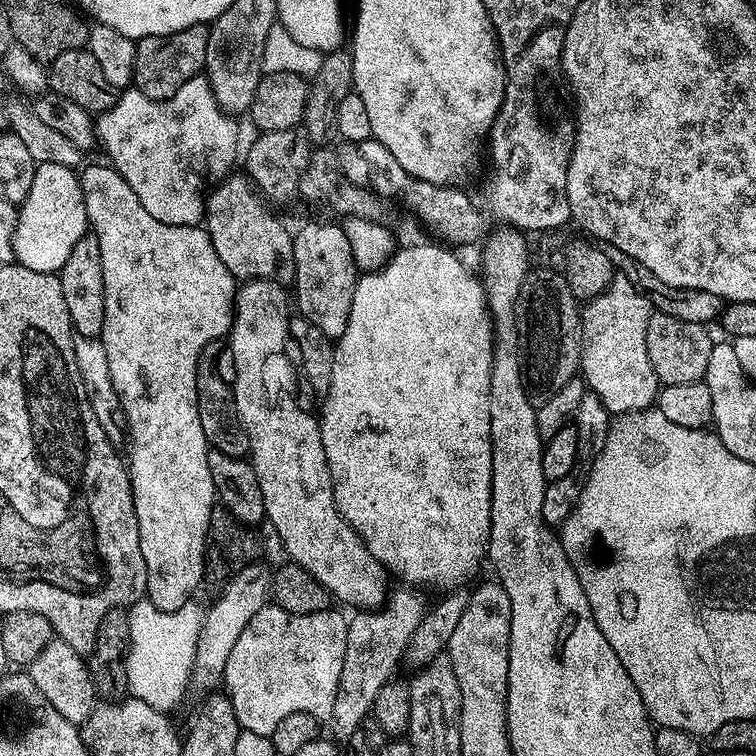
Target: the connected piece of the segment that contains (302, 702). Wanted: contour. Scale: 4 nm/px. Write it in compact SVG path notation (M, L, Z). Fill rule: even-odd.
M265 606L250 618L246 630L238 634L230 658L226 658L226 670L222 681L223 691L234 706L241 729L254 734L271 736L274 726L290 714L305 712L324 722L334 710L334 694L338 694L338 682L342 678L342 662L346 658L346 634L348 620L337 610L318 614L290 614L275 606Z

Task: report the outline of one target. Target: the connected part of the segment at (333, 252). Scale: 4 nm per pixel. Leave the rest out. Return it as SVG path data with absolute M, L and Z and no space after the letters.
M304 224L295 229L292 238L296 278L294 304L300 307L303 319L329 338L338 338L346 330L350 318L350 306L354 298L354 286L358 279L356 259L350 246L350 238L343 227L336 224Z

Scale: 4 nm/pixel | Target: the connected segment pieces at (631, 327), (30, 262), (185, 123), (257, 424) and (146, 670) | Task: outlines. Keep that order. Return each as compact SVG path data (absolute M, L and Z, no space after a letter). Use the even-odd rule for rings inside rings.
M619 274L613 275L610 286L602 290L602 294L583 305L580 314L580 372L585 385L601 399L611 414L642 412L657 403L662 385L654 374L654 366L650 366L650 354L646 354L646 326L653 311L652 301Z
M37 163L30 194L26 194L16 214L12 239L15 263L30 270L59 273L60 268L66 266L66 258L70 258L70 250L74 250L78 238L88 231L86 202L79 175L66 165Z
M201 74L187 80L184 85L177 90L176 95L168 99L154 100L146 98L135 86L121 91L111 107L95 117L94 136L98 144L104 147L105 154L109 156L107 159L110 161L111 167L115 168L118 174L122 174L122 178L126 178L126 182L130 182L130 190L134 190L134 194L138 194L138 202L142 202L142 206L146 206L147 212L149 212L153 218L158 218L158 222L166 222L170 226L199 225L204 219L204 206L206 203L202 192L200 196L200 179L202 179L203 176L223 178L235 169L232 167L235 166L238 156L238 126L233 120L235 119L229 115L229 113L223 112L218 106L207 75Z
M245 280L237 287L236 302L234 305L234 315L232 317L232 330L226 337L226 348L230 353L230 368L236 371L236 376L232 380L232 393L236 395L236 409L240 415L242 426L246 430L246 434L250 438L250 461L257 472L258 485L262 490L262 500L265 502L265 512L267 523L272 523L272 528L276 531L276 536L280 539L280 544L284 547L284 552L291 563L302 566L302 570L306 570L314 578L318 578L318 582L322 582L322 586L326 586L326 590L337 601L340 600L344 604L353 604L356 610L375 610L388 599L390 595L390 587L388 588L389 573L384 565L378 562L378 558L374 558L374 554L370 554L370 550L364 545L364 540L358 533L352 529L350 522L346 522L346 518L338 510L336 499L334 498L334 490L332 489L332 475L330 474L330 466L326 458L326 450L322 446L322 434L320 433L320 421L315 415L311 416L308 412L300 409L300 404L296 401L296 388L292 385L292 379L298 376L298 372L292 369L292 360L284 353L284 339L288 336L288 304L290 308L290 296L286 293L285 285L278 283L276 280Z
M146 598L139 600L137 604L131 605L127 609L126 615L126 627L130 634L130 642L128 643L128 657L126 658L126 678L128 679L128 692L130 693L131 699L141 700L146 702L146 706L154 706L158 711L165 714L171 713L171 708L176 708L184 700L184 695L190 692L190 685L192 682L192 667L194 666L194 650L198 646L198 634L202 630L202 622L204 621L204 612L202 608L196 605L196 602L189 602L178 606L178 610L158 610L158 606L154 606Z

